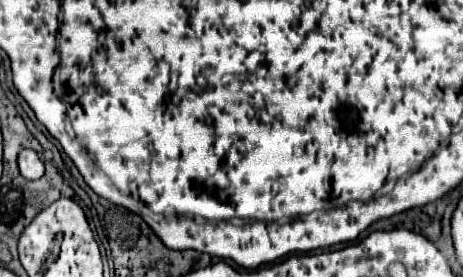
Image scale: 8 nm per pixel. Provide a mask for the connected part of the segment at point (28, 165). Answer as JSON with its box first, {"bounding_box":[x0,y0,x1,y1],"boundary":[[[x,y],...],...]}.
{"bounding_box":[17,149,43,181],"boundary":[[[23,149],[17,157],[17,163],[19,163],[21,175],[29,181],[35,181],[43,175],[43,161],[39,159],[39,155],[33,149]]]}

